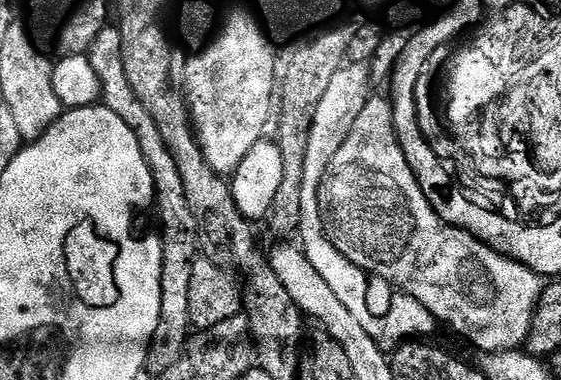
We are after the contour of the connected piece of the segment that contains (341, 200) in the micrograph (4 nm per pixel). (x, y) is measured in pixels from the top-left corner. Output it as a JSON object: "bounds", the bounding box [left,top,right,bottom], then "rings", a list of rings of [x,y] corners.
{"bounds":[319,96,541,354],"rings":[[[371,96],[362,109],[357,122],[353,125],[353,130],[349,132],[348,139],[341,145],[340,151],[333,156],[332,163],[329,164],[327,175],[324,176],[323,182],[319,188],[319,198],[322,204],[322,214],[325,219],[332,220],[339,214],[339,234],[330,235],[330,245],[334,249],[339,250],[352,261],[357,268],[366,271],[368,275],[376,278],[384,278],[387,282],[392,282],[402,293],[408,298],[417,300],[431,314],[432,319],[444,322],[447,326],[452,326],[461,337],[467,342],[472,342],[483,354],[496,354],[502,350],[518,350],[527,341],[527,337],[531,335],[531,322],[535,319],[535,307],[539,305],[539,296],[541,293],[540,275],[534,274],[525,264],[521,264],[517,260],[508,258],[506,254],[497,252],[493,248],[489,248],[481,240],[477,240],[469,232],[465,232],[456,226],[445,224],[445,220],[441,220],[441,216],[437,216],[432,199],[425,196],[425,192],[421,192],[419,181],[415,178],[413,168],[409,168],[409,160],[405,156],[405,152],[399,143],[399,137],[395,134],[395,117],[391,111],[391,103],[386,97],[377,98]]]}

